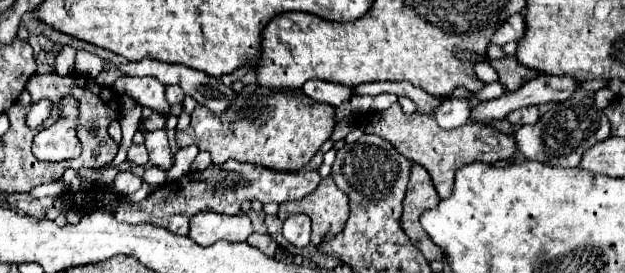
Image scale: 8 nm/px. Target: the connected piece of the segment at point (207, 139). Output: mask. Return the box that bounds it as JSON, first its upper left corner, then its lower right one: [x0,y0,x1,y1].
[177,85,335,171]

